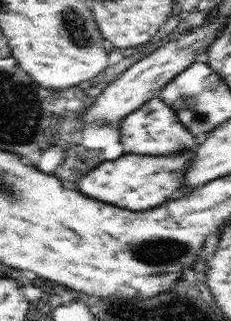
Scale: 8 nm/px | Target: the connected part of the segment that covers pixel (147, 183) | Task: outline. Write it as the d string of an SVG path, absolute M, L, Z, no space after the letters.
M195 148L162 156L124 153L116 161L104 161L85 174L79 180L77 191L131 211L150 210L185 188L186 169L192 164L193 150Z

